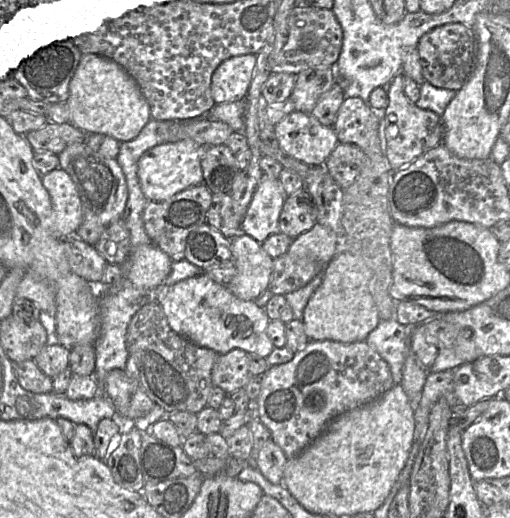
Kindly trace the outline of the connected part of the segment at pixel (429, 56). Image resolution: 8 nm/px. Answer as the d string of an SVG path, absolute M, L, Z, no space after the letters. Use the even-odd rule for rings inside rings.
M448 23L424 34L418 41L417 51L425 81L438 88L458 91L474 71L477 37L474 30L461 23Z

